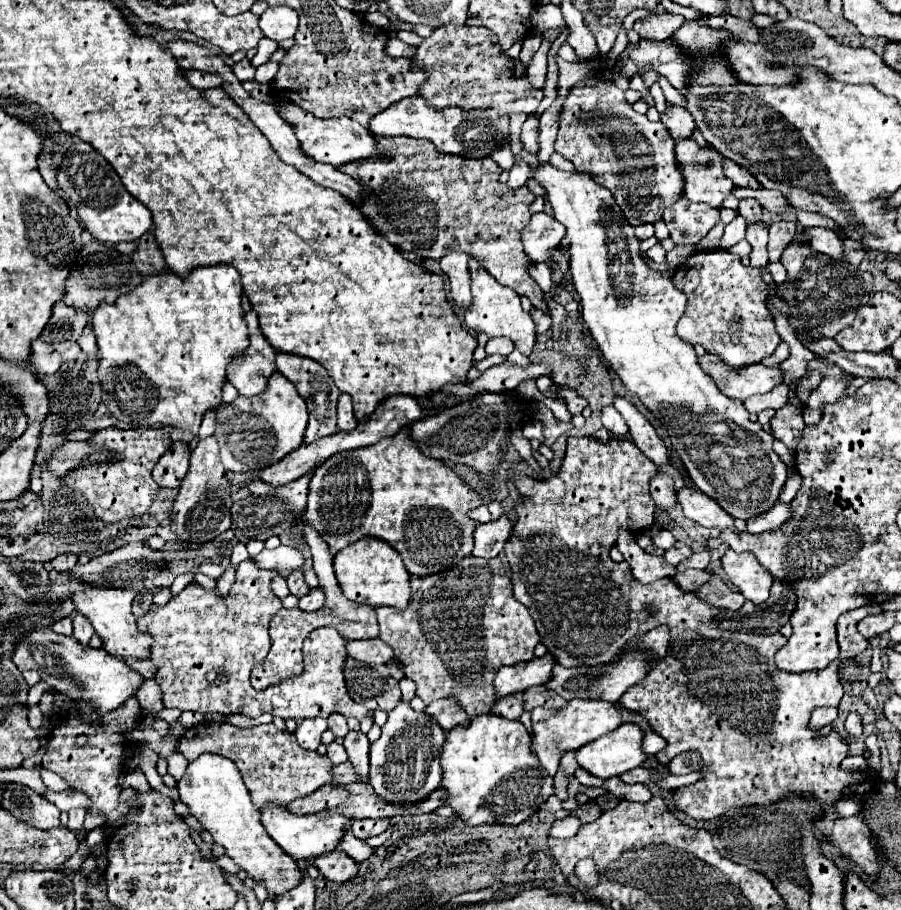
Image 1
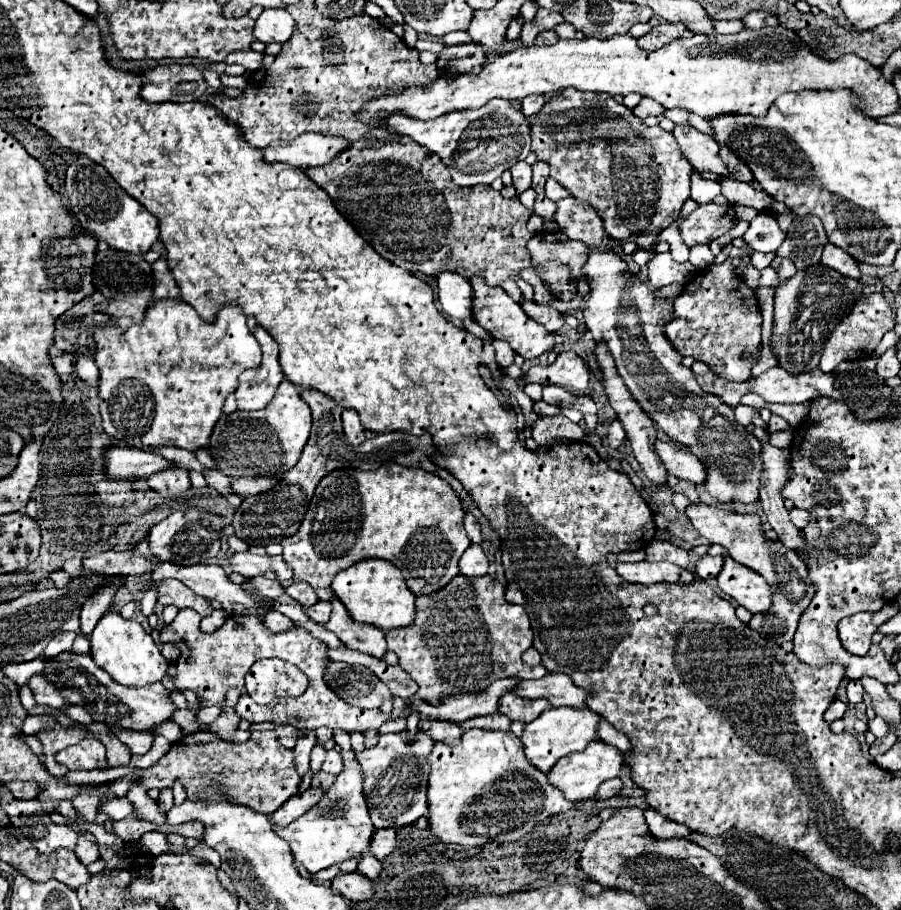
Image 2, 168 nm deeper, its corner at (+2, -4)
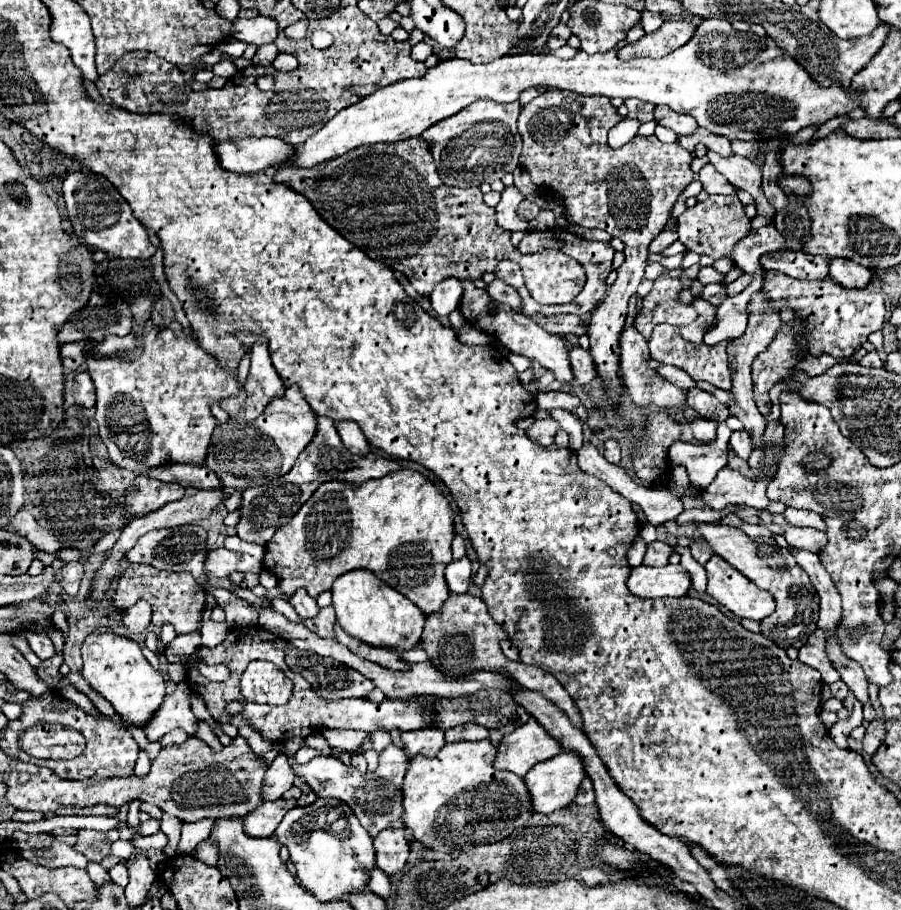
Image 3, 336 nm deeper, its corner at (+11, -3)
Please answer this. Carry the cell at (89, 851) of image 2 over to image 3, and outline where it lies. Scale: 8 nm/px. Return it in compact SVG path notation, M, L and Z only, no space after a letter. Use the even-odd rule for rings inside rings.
M89 861L85 871L89 873L89 877L91 877L91 881L93 881L95 885L101 885L101 883L105 883L105 881L109 881L109 879L111 879L111 877L107 875L107 871L105 871L99 863L95 863L95 861Z

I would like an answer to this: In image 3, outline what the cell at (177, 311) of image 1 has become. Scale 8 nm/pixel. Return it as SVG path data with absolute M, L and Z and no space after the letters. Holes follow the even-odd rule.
M171 321L165 327L153 327L149 333L143 333L141 353L131 361L117 355L99 359L87 357L86 366L97 391L95 421L99 423L99 435L109 451L109 457L115 465L135 473L143 473L171 461L193 465L203 463L213 427L217 425L215 417L211 415L211 403L243 391L237 375L233 377L225 367L219 365L219 359L203 351L197 339L183 331L179 321Z

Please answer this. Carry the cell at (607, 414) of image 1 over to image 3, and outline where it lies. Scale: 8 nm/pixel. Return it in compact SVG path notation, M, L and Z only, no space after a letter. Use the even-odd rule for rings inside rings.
M607 439L605 441L605 459L607 461L611 461L611 463L619 463L619 459L621 459L621 447L619 447L619 441L617 439Z

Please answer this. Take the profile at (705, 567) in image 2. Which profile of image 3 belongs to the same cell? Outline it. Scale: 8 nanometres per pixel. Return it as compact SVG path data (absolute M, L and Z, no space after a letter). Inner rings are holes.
M695 539L695 541L691 541L691 555L693 555L693 559L699 563L699 565L705 565L711 557L713 557L713 551L711 551L711 547L703 541L703 539Z

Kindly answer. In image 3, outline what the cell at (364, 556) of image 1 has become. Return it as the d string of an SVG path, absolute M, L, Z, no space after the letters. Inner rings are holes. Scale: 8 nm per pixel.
M349 571L341 575L333 583L333 609L337 615L337 623L363 643L379 645L379 647L395 647L395 649L411 649L419 643L425 615L419 611L407 597L399 595L393 587L387 587L377 575L371 571Z

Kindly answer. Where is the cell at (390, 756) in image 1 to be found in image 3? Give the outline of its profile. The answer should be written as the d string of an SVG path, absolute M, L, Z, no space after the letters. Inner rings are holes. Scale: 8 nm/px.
M393 743L379 753L377 769L367 771L365 775L353 765L347 767L337 757L315 757L305 765L299 765L291 759L291 767L311 785L311 789L319 797L337 797L347 803L371 837L375 837L379 831L391 827L393 821L403 817L403 775L407 773L409 757L401 747L395 747Z

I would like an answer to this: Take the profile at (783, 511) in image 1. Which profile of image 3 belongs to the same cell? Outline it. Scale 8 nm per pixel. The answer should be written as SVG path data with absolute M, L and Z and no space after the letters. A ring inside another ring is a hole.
M789 507L789 523L797 525L797 527L815 527L819 531L825 529L823 517L813 513L813 511L801 511L801 509L793 509Z

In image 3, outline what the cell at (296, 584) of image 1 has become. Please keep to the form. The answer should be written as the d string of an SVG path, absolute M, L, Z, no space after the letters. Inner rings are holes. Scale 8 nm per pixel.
M303 589L295 591L295 595L289 597L289 603L291 603L291 607L297 611L297 615L299 615L301 619L315 617L317 611L319 611L317 601L315 601L311 595L307 595L307 591L303 591Z

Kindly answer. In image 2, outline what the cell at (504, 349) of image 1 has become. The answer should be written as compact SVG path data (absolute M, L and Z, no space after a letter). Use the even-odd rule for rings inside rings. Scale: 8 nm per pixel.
M492 340L492 346L496 350L496 362L502 368L508 368L514 362L514 352L508 344L504 344L504 340Z

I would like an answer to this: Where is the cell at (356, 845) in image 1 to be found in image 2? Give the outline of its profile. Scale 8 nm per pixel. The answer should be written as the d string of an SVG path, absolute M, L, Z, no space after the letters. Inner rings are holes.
M366 854L358 862L358 872L364 874L366 878L370 878L370 880L376 880L380 876L380 872L382 872L382 862L376 860L372 854Z

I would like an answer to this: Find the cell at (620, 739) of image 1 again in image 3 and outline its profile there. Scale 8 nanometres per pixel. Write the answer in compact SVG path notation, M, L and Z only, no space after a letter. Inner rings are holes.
M561 751L553 759L537 763L525 775L525 783L527 783L527 789L529 789L531 801L533 801L533 811L537 811L537 813L553 813L555 809L569 807L575 801L579 785L583 783L585 777L587 777L587 771L583 767L583 759L579 759L579 755L575 755L573 751Z

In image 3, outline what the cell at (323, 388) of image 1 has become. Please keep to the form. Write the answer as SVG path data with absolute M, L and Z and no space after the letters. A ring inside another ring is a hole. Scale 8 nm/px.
M317 415L315 439L311 439L311 443L301 451L293 469L287 475L275 479L275 483L267 483L263 487L249 487L241 493L237 537L249 543L267 545L275 535L275 531L283 527L301 509L301 505L313 495L313 491L321 483L331 479L345 479L347 483L363 483L367 479L383 477L395 469L401 469L401 465L395 459L381 457L375 449L371 449L363 457L351 455L351 451L343 447L335 423L331 423L331 419L323 419L323 415Z

